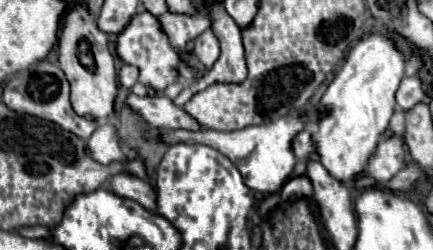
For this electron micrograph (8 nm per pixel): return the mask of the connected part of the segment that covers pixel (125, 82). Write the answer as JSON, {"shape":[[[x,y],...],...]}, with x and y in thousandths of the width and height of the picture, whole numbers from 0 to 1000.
{"shape":[[[284,264],[275,280],[275,336],[289,352],[289,360],[303,360],[307,336],[316,328],[316,304],[321,304],[321,280],[312,264]]]}

